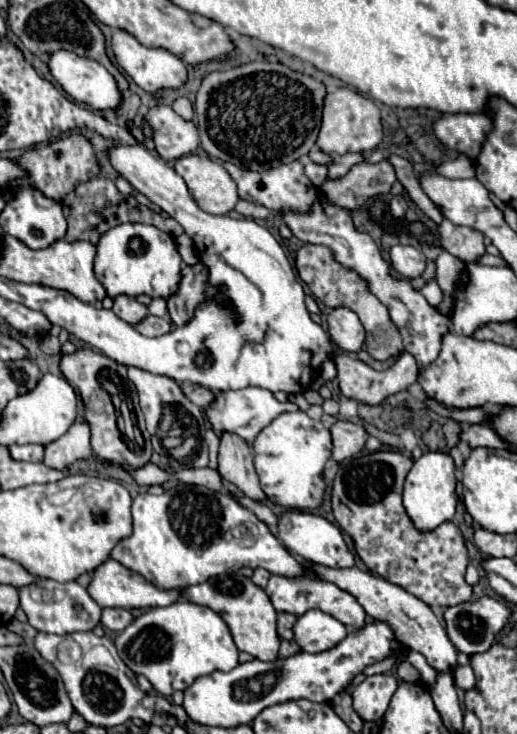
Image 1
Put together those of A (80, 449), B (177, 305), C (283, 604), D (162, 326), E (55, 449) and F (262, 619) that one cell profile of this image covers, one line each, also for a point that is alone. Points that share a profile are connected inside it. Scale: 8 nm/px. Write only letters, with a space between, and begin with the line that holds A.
A E
B
C
D
F

